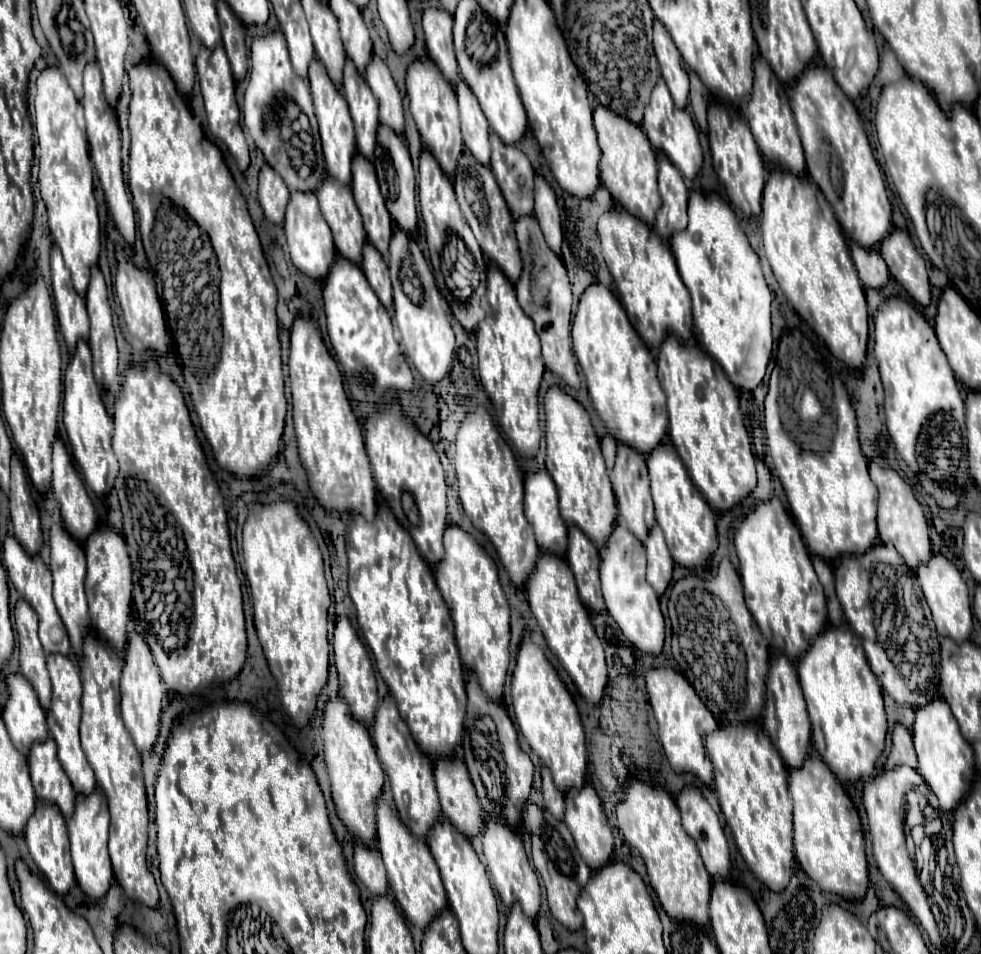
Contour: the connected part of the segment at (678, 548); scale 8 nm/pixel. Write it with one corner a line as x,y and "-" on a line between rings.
662,443
656,447
648,457
648,471
650,471
650,487
656,507
656,521
664,531
668,549
678,565
684,567
700,567
706,565
716,549
716,513
696,487
692,487
692,479
688,479
688,471
680,463
676,449
672,443

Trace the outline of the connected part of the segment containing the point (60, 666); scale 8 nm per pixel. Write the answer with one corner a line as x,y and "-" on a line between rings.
48,655
46,667
52,679
52,703
48,713
48,729
58,743
58,759
70,777
76,791
90,795
96,789
96,777
92,775
92,767
88,759
84,759
84,751
80,747
80,697
82,697
82,685
80,685
80,669
70,657
64,655

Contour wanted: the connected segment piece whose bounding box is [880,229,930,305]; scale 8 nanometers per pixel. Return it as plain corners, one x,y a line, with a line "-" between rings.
892,229
880,243
880,255
888,263
892,277
906,287
906,291
920,303
930,303
930,285
926,261
918,253
908,231

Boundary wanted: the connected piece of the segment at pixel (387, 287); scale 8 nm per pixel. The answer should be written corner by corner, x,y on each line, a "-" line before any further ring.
372,243
364,245
364,259
362,259
360,267
362,267
370,287
378,295
380,303
384,307
390,307
392,305
392,283
390,283
388,265
386,265
384,257
376,251
376,247
372,247

